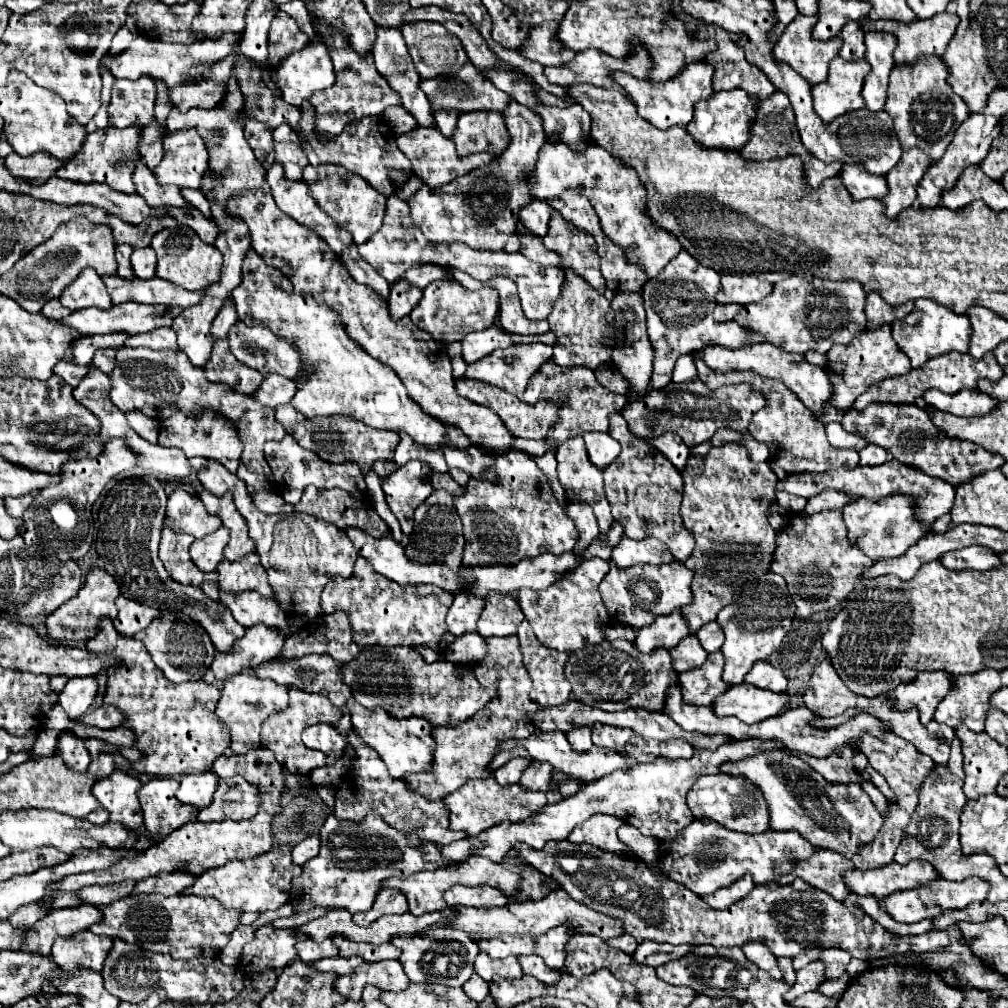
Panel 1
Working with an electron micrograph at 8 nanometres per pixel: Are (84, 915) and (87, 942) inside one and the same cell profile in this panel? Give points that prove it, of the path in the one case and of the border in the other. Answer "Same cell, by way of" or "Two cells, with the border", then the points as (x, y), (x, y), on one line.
Two cells, with the border (51, 956), (51, 949), (57, 937), (72, 936), (72, 934), (77, 934), (78, 932), (83, 932), (84, 930), (90, 929)

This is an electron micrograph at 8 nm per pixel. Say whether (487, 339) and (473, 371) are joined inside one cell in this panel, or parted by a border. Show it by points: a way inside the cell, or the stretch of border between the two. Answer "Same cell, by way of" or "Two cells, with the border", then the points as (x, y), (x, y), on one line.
Two cells, with the border (467, 365), (481, 360), (484, 356), (489, 356), (494, 350), (509, 348), (514, 344), (541, 342), (553, 347)

